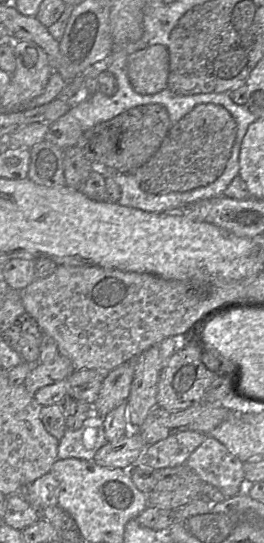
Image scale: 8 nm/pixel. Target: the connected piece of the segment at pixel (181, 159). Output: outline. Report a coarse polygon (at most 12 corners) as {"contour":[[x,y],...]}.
{"contour":[[195,106],[130,174],[117,203],[178,211],[222,196],[245,134]]}

